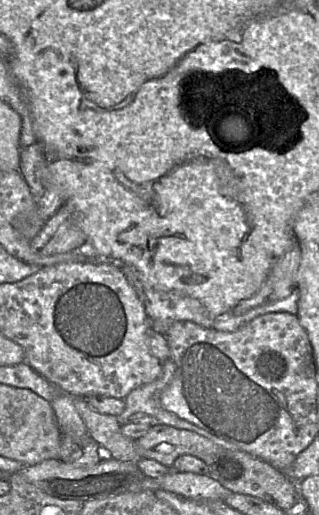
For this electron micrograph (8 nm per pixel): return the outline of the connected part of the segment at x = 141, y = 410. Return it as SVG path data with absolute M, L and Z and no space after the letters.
M171 358L162 362L162 374L155 381L132 390L125 400L123 412L117 416L119 423L124 426L131 422L153 425L168 425L178 429L186 429L198 433L211 440L222 449L235 450L236 446L201 427L180 418L164 409L160 395L176 375L177 365Z

